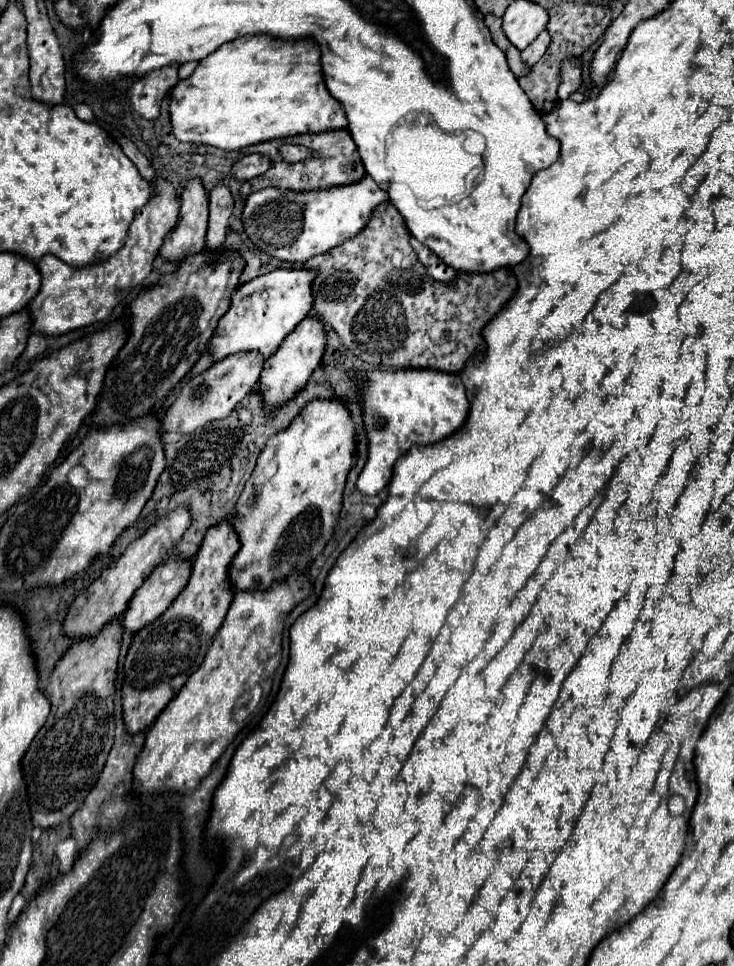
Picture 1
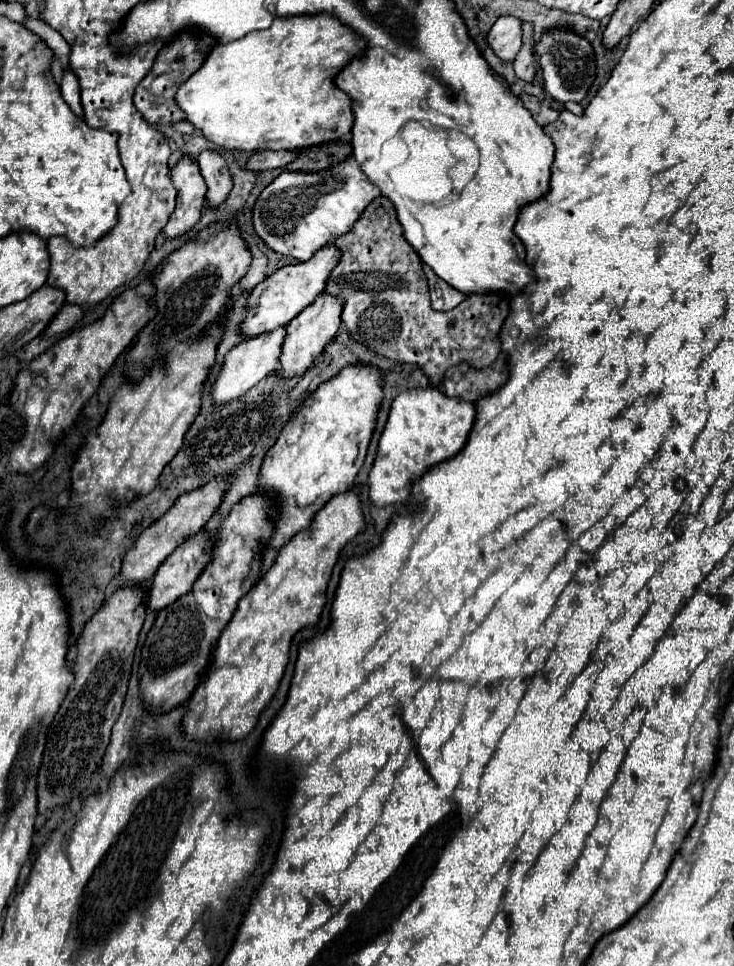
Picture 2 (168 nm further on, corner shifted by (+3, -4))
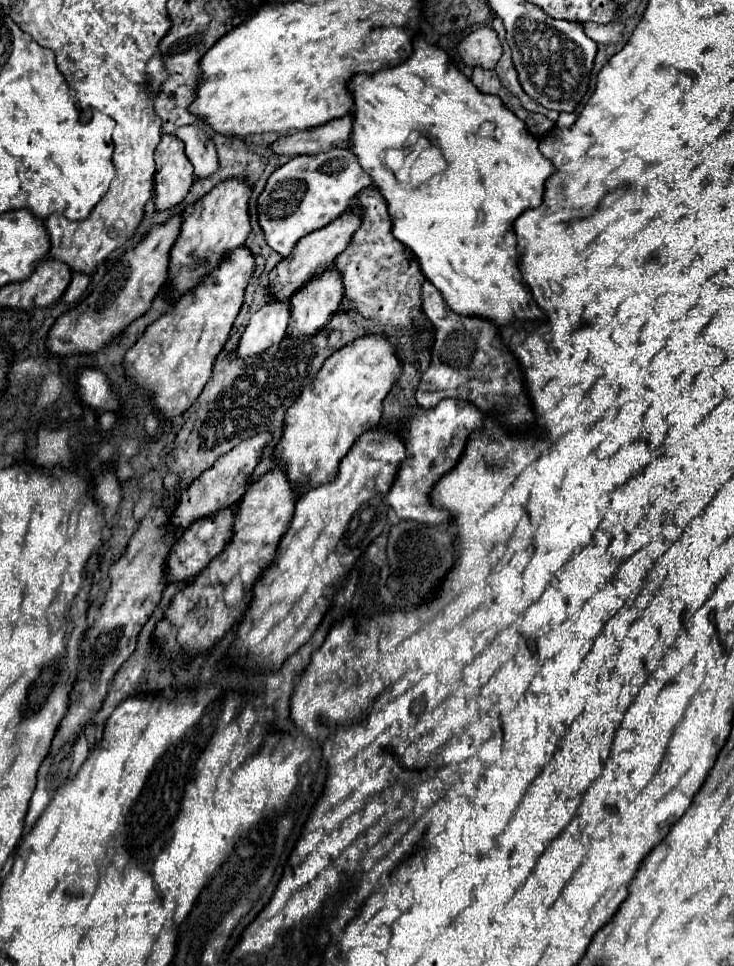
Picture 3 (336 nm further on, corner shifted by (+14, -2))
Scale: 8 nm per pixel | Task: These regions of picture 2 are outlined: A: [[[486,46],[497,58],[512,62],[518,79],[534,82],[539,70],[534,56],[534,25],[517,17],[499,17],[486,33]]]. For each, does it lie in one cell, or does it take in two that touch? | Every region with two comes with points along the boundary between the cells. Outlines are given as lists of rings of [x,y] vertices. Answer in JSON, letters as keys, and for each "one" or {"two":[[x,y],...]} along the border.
{"A":{"two":[[522,21],[520,24],[520,48],[512,61]]}}

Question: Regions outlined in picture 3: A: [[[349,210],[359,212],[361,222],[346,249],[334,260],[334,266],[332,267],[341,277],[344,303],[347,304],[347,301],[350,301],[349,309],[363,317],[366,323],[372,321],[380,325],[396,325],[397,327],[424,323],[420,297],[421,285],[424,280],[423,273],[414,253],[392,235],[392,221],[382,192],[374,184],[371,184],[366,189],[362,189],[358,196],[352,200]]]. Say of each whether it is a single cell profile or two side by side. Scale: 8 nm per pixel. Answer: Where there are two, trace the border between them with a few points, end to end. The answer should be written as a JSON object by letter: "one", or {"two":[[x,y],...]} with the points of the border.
{"A":"one"}

